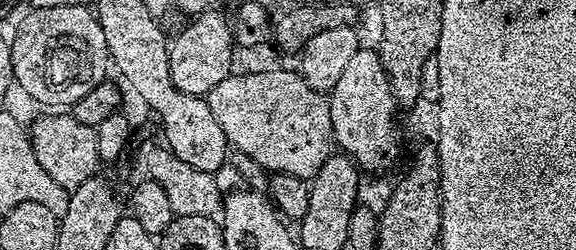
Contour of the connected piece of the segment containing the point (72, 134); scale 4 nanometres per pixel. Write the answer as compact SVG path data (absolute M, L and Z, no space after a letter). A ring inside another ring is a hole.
M46 112L29 127L29 138L40 166L66 191L74 191L86 180L95 177L100 166L95 127L82 124L68 112ZM56 114L56 115L54 115Z

